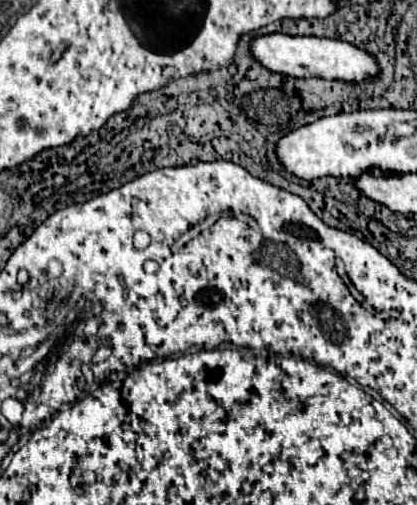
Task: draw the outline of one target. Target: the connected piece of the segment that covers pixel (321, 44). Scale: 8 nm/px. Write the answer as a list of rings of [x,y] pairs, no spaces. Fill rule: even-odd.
[[[272,33],[264,37],[256,37],[252,43],[252,55],[260,61],[266,69],[290,75],[290,77],[322,77],[322,79],[340,79],[346,83],[364,83],[372,77],[380,77],[380,65],[372,53],[358,49],[340,39],[326,39],[326,37],[292,37],[282,33]]]

